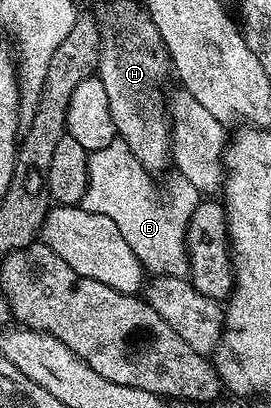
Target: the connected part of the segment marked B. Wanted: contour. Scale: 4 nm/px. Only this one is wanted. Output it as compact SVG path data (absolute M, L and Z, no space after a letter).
M116 139L108 147L90 153L88 187L81 206L96 215L108 215L108 219L120 227L120 235L124 235L128 247L132 247L151 274L187 279L190 264L186 254L186 228L192 211L196 211L200 194L188 179L175 176L173 180L170 193L174 198L170 205L165 205L150 182L153 181L151 174L135 159L129 147Z

